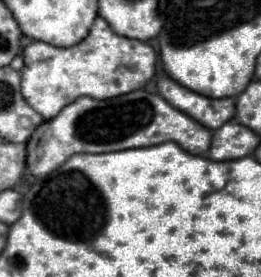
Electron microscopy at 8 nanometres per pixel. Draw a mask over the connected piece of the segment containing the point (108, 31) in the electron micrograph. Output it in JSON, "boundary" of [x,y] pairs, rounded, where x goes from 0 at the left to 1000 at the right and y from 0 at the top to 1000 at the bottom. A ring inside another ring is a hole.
{"boundary":[[[391,58],[360,72],[345,123],[307,159],[276,173],[215,173],[176,152],[123,152],[92,173],[84,202],[84,347],[169,433],[207,426],[245,383],[307,347],[406,361],[490,339],[490,325],[529,325],[582,289],[598,245],[598,188],[582,166],[444,123]]]}

